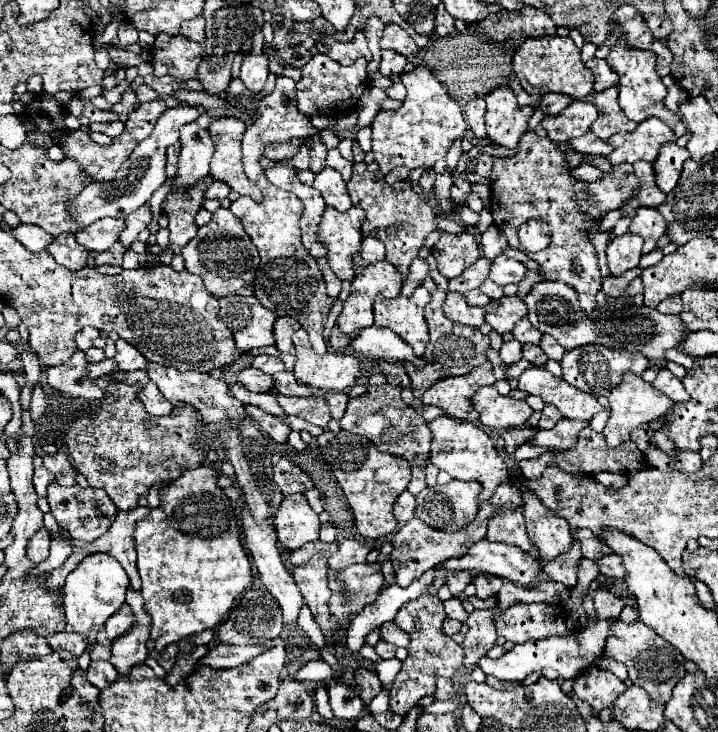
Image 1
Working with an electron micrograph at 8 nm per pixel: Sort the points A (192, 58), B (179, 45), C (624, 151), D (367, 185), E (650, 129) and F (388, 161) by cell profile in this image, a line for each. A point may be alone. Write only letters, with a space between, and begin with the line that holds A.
A B
C E
D
F

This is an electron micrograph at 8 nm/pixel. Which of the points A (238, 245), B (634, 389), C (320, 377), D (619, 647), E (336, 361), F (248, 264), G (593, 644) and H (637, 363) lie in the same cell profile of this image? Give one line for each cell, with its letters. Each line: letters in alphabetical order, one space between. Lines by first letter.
A F
B
C E
D
G
H

